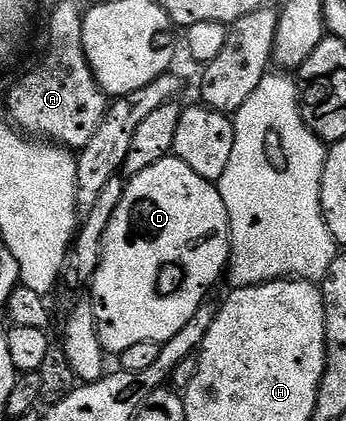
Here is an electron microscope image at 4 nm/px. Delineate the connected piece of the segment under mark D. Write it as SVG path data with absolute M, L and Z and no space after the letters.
M172 155L128 178L123 199L119 199L119 207L115 207L111 223L107 223L101 262L91 282L97 334L106 354L120 355L127 347L135 347L135 343L164 343L175 339L187 327L191 315L206 304L209 288L220 277L222 280L230 261L227 207L223 207L223 195L214 182L195 175L187 163Z

